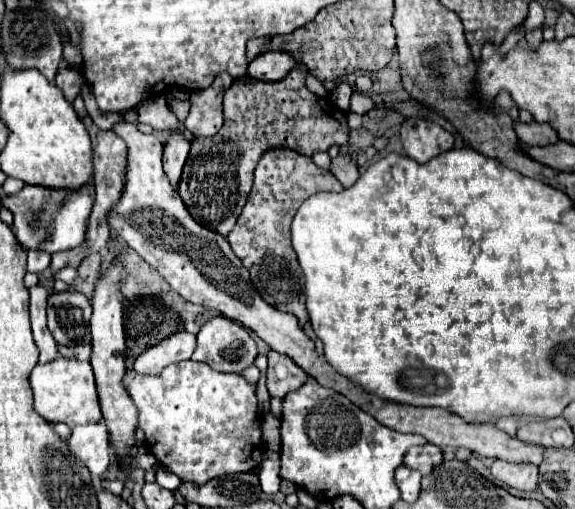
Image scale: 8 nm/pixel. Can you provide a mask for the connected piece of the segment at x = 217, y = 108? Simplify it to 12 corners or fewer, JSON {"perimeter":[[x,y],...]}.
{"perimeter":[[220,73],[192,93],[184,125],[194,137],[212,137],[224,121],[222,97],[232,77]]}

